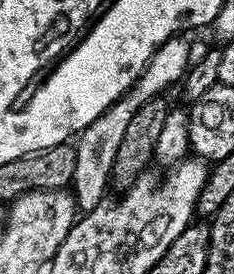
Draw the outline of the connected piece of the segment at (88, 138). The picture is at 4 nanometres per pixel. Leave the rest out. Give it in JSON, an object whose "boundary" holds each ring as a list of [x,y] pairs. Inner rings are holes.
{"boundary":[[[175,37],[164,41],[162,47],[156,49],[156,53],[148,61],[148,65],[140,73],[140,77],[130,86],[122,98],[116,100],[112,106],[92,125],[88,125],[77,136],[74,152],[76,153],[76,173],[72,184],[72,194],[79,212],[85,213],[98,207],[107,198],[106,185],[112,179],[114,162],[116,161],[116,149],[120,149],[120,140],[132,121],[132,113],[140,109],[149,99],[157,99],[163,94],[165,87],[170,87],[174,82],[181,80],[191,66],[190,43],[186,37]]]}

